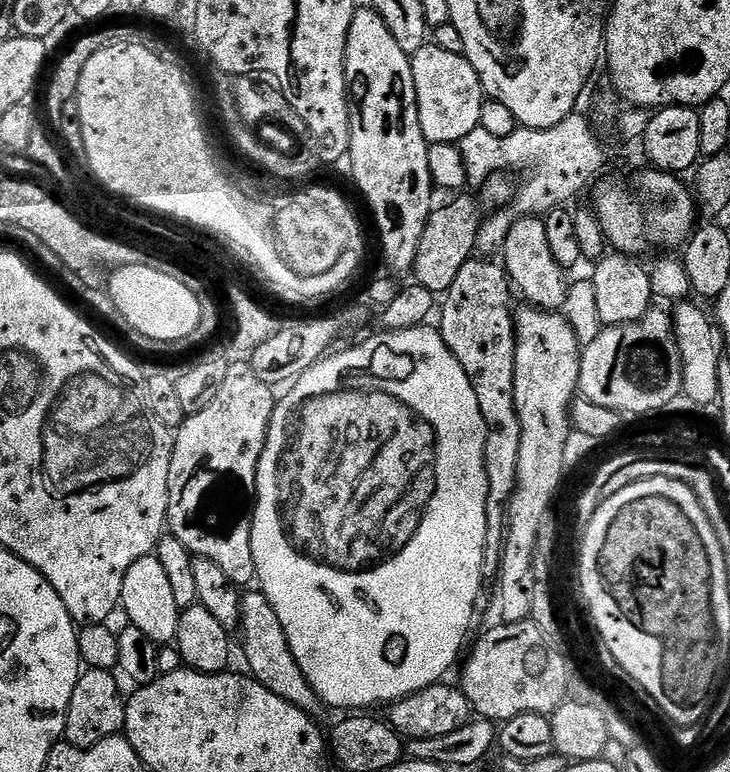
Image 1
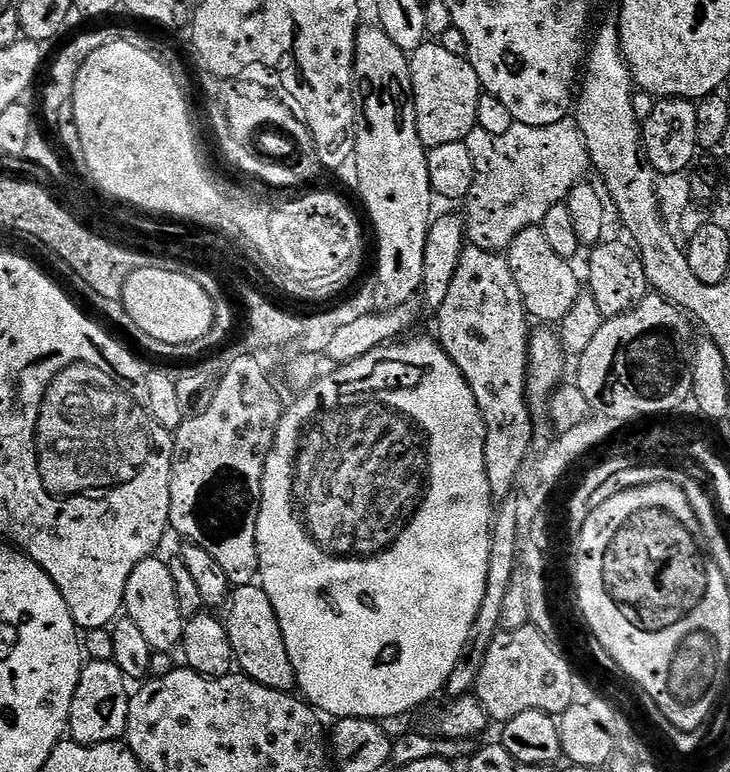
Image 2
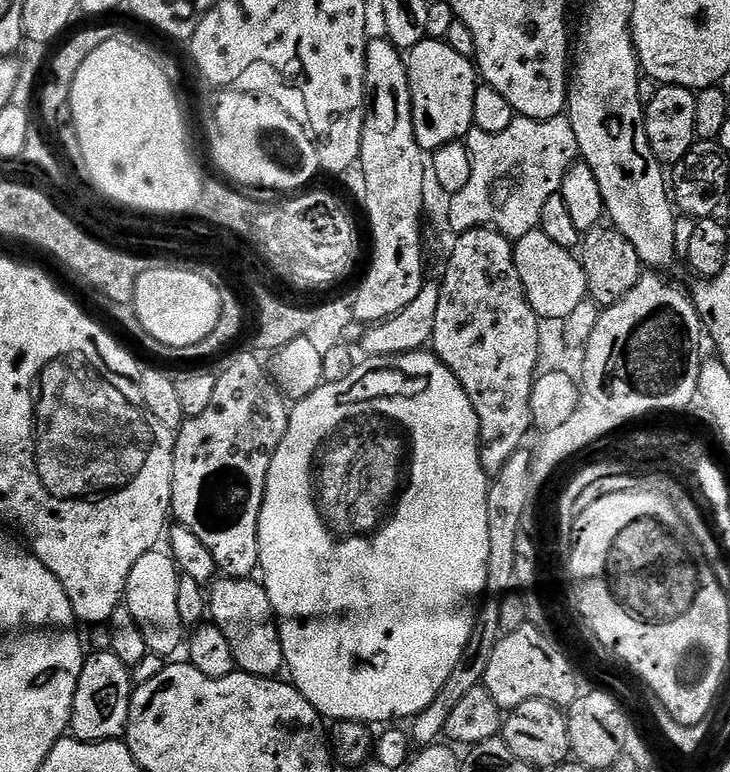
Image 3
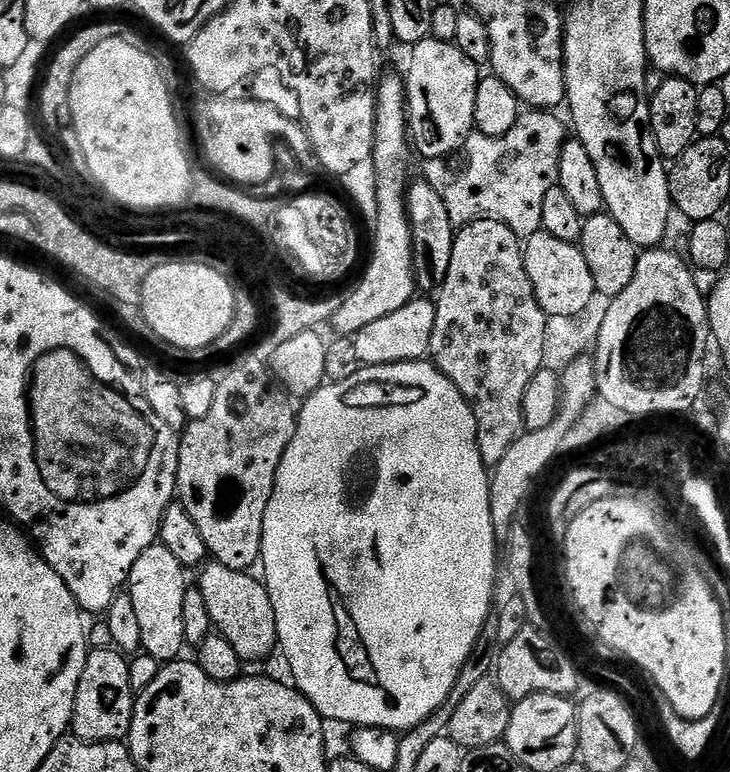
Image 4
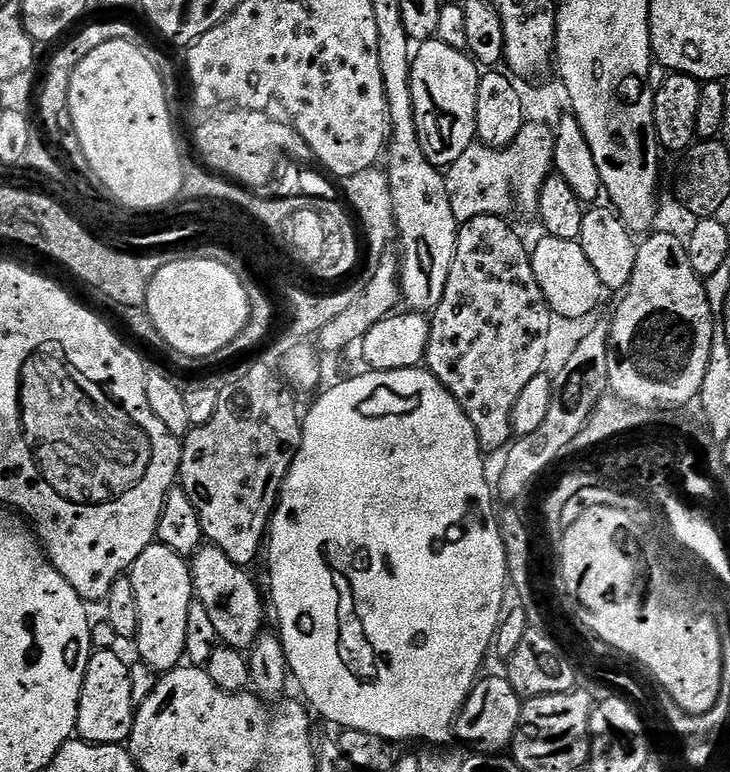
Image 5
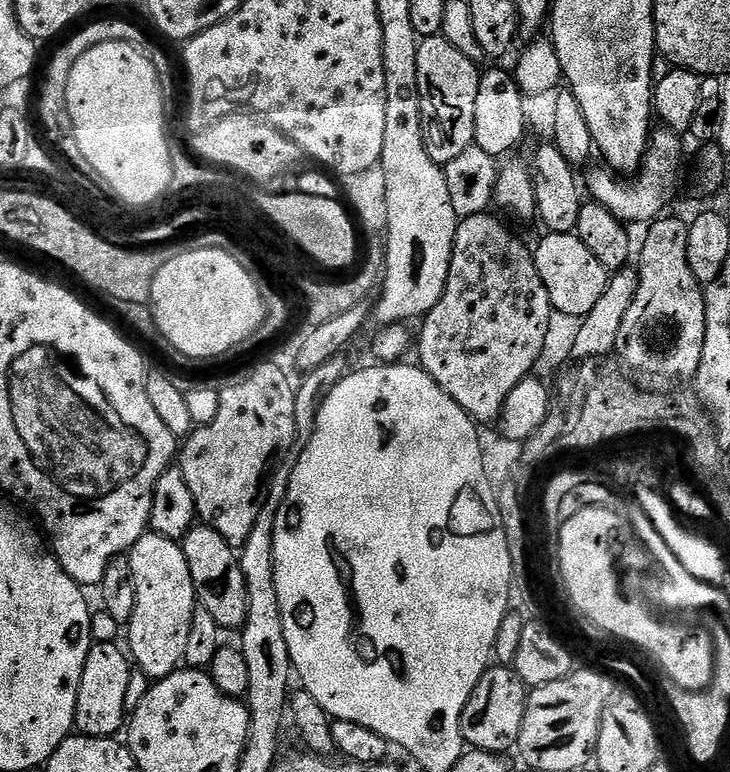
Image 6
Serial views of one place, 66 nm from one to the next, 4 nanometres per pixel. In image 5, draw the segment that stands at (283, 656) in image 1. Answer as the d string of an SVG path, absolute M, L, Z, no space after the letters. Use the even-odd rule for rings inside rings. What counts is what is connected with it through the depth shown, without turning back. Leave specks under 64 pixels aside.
M205 543L192 555L190 567L192 570L192 591L195 599L200 600L202 606L206 606L206 614L210 614L210 619L216 631L217 641L221 645L230 648L240 648L247 645L250 638L260 635L265 627L264 604L266 608L266 600L265 597L264 600L260 597L260 592L256 589L255 582L248 577L249 569L247 567L230 562L230 558L226 558L226 554L222 554L222 550L218 550L209 543Z

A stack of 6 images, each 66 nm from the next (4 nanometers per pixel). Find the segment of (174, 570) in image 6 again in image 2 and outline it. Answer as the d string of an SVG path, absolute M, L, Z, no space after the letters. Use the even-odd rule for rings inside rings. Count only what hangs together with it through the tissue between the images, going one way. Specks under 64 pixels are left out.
M149 558L134 566L130 582L126 582L123 611L138 626L153 652L172 652L181 647L185 617L178 610L178 594L174 594L174 578L165 561Z

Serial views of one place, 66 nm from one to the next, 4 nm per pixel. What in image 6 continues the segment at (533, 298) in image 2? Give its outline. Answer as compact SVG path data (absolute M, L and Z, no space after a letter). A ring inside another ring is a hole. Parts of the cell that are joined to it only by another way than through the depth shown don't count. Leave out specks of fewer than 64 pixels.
M548 232L540 240L540 245L535 245L534 255L536 257L536 269L542 278L542 282L546 286L546 290L550 294L550 302L553 309L567 318L583 318L588 316L591 310L598 303L603 292L608 286L610 273L607 268L602 266L602 262L598 262L598 258L594 258L594 254L590 254L590 250L586 250L586 242L582 242L573 233L558 234L557 232Z

